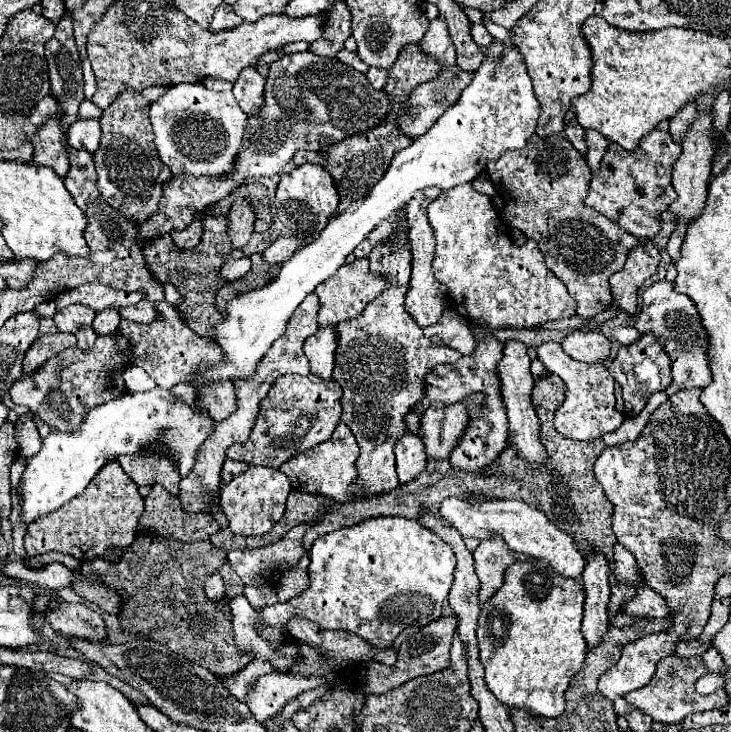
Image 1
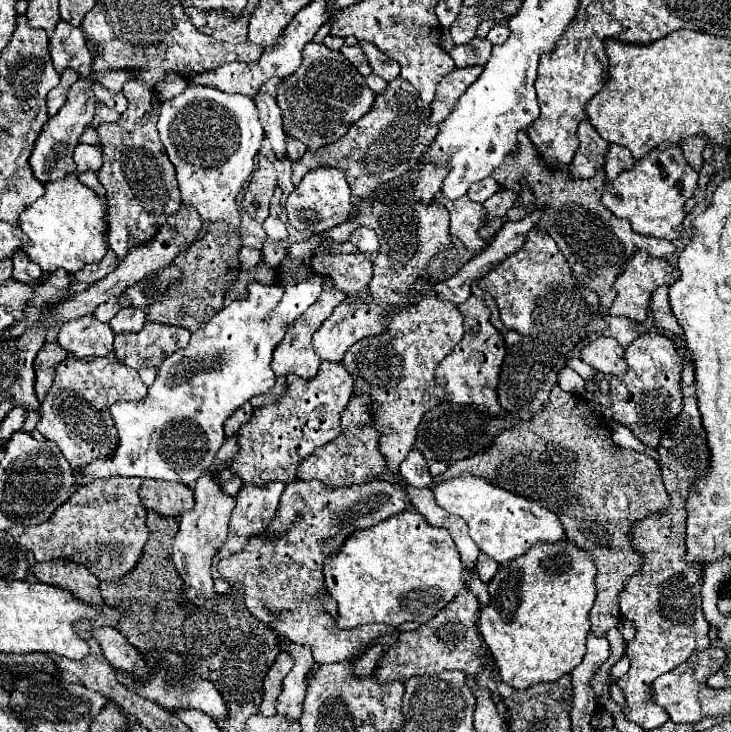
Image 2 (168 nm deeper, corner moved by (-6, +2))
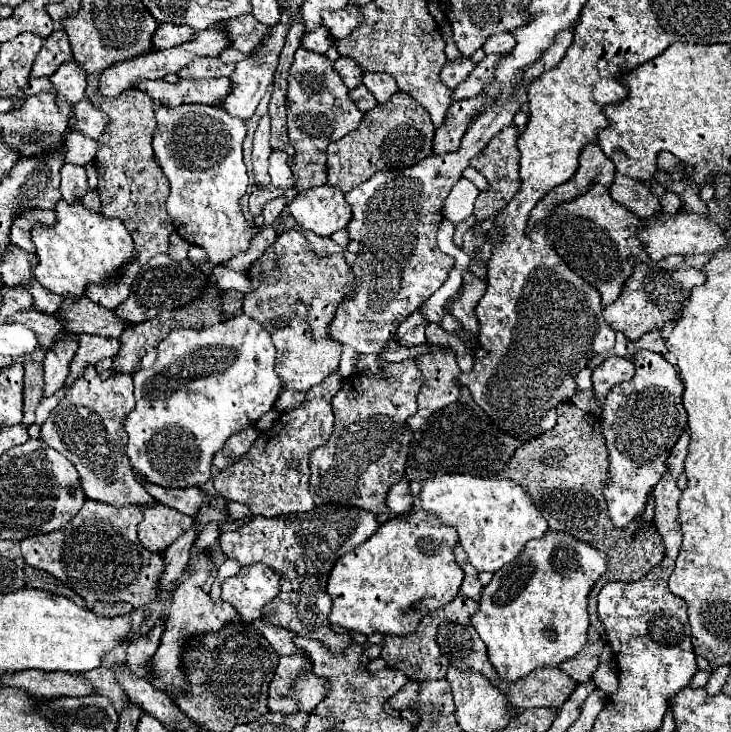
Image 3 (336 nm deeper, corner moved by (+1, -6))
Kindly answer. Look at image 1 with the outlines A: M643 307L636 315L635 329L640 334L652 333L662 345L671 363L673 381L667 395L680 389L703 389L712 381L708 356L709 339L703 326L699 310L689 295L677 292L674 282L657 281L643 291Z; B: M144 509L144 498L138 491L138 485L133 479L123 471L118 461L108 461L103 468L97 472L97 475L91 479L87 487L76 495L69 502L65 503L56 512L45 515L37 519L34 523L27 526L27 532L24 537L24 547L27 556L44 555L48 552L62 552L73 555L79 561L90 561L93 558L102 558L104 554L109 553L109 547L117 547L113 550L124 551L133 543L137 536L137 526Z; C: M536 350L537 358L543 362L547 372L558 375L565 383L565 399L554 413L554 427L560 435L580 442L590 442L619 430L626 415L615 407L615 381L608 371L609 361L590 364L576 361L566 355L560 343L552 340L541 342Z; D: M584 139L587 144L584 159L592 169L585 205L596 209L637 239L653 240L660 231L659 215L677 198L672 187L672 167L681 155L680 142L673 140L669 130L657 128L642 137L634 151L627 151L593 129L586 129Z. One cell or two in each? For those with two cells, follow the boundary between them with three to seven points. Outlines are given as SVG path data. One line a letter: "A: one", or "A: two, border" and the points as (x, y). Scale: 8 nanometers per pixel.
A: one
B: one
C: one
D: two, border (610, 141), (603, 151), (599, 165), (592, 170)

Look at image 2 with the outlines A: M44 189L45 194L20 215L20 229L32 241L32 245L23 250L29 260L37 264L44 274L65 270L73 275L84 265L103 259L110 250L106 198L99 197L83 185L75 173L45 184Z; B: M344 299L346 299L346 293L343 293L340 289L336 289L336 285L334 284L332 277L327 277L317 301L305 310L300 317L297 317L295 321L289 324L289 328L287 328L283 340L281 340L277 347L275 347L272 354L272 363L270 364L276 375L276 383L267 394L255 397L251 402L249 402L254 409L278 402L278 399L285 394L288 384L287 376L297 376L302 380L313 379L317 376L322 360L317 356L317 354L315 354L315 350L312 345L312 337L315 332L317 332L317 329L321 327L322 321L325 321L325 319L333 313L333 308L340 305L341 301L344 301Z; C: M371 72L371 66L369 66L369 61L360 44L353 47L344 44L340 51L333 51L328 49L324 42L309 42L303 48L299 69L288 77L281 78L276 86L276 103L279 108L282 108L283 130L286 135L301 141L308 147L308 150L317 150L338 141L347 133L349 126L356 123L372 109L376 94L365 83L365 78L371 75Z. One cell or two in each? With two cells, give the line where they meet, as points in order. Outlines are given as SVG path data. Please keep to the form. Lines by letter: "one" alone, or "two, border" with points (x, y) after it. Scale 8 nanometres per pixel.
A: one
B: one
C: two, border (341, 50), (340, 53), (361, 75), (366, 77)

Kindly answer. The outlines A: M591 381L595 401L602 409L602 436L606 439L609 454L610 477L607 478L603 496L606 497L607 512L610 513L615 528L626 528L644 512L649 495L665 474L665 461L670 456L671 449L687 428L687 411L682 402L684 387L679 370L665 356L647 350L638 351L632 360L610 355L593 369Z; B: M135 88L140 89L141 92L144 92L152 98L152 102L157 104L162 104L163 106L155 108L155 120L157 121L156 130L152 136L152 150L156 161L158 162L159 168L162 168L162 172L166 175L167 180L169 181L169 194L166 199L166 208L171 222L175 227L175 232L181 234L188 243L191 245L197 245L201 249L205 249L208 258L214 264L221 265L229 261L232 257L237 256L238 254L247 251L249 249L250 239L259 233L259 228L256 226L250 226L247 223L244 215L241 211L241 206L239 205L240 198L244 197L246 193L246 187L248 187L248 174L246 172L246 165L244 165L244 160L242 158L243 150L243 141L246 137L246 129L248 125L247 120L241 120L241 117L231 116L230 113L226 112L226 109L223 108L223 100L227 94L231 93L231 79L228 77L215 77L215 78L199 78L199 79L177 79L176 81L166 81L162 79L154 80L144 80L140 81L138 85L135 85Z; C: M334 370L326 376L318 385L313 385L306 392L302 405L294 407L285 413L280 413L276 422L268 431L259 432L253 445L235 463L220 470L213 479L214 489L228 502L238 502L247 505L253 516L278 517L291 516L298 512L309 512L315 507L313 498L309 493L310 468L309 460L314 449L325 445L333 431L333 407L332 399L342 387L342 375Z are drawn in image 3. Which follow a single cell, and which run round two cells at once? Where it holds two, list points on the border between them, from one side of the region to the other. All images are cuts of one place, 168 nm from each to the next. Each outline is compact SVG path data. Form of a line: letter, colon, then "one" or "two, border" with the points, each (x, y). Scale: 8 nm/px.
A: two, border (632, 360), (631, 363), (634, 367), (633, 375), (628, 380), (616, 384), (599, 402)
B: two, border (163, 105), (175, 106), (185, 102), (202, 102), (222, 106)
C: one

